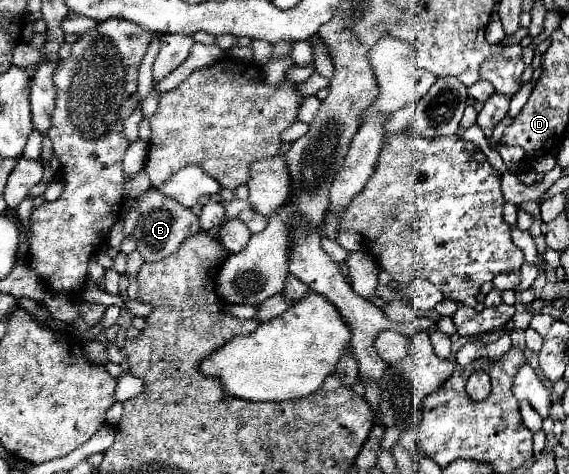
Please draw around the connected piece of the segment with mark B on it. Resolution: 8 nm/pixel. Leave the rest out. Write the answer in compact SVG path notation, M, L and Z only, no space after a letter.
M151 188L139 196L139 218L133 230L133 238L145 262L157 262L161 258L167 258L169 254L179 250L181 242L185 242L187 238L199 232L201 232L201 224L199 218L191 212L191 208L181 206L177 200L161 194L157 188Z

